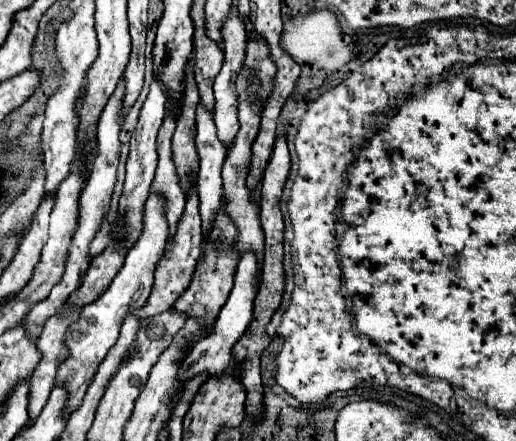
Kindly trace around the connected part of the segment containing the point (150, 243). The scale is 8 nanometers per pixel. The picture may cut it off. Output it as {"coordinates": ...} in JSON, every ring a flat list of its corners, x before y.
{"coordinates":[[150,188,150,196,144,204,142,234,138,236,136,244,128,250,122,270,116,274,116,278,112,280,108,290,98,300,84,306,80,320,74,322,66,332,66,346,70,350,70,354,60,364,58,374,56,374,56,384,64,384,70,392,68,408,64,410,66,416,80,406,80,402,86,394,86,388,92,382,92,376,96,374,96,368,106,358,108,350,116,344,118,334,120,334,120,326,122,326,122,320,126,318,126,314,134,312,146,304,146,300,152,292,152,284,154,284,154,268,156,268,156,262,160,260,160,256,166,248,166,240,168,240,166,200]]}

